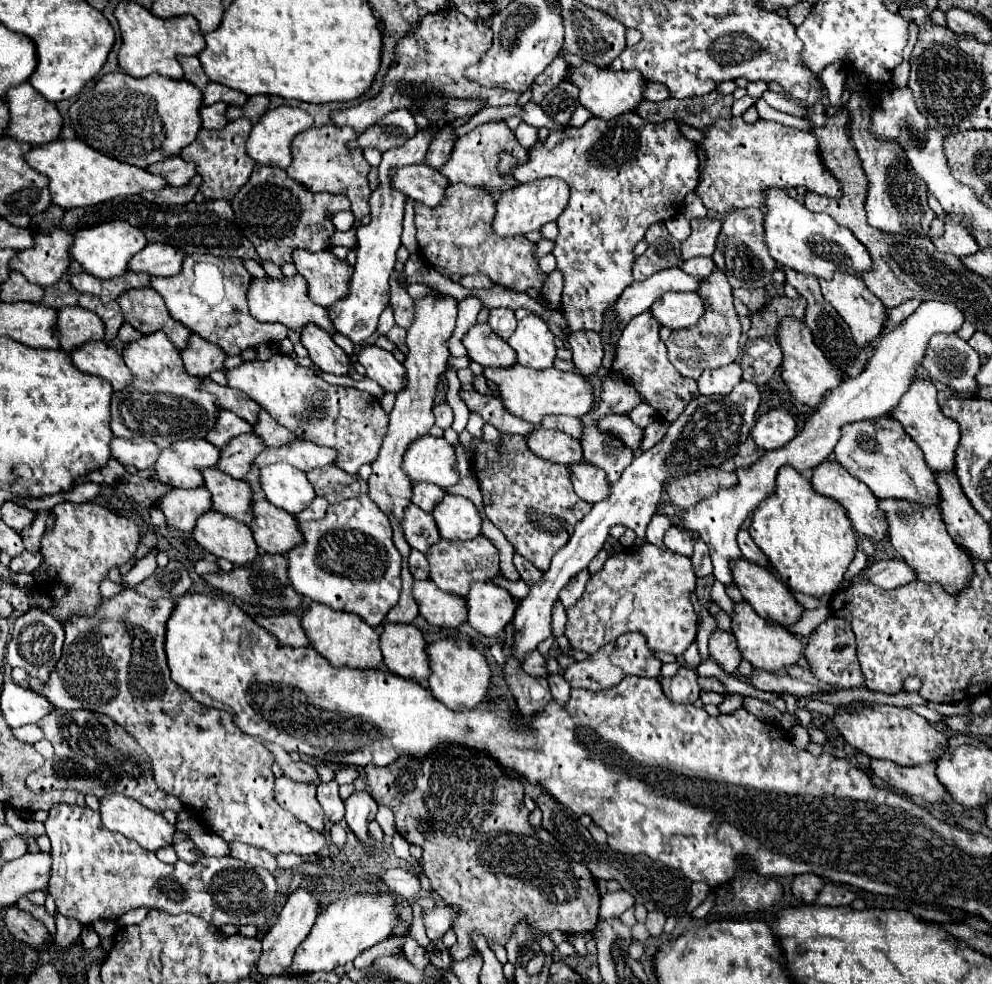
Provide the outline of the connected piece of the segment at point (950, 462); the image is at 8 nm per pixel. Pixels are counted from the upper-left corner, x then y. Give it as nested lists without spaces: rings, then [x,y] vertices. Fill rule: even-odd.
[[[916,377],[916,381],[912,381],[908,391],[902,395],[900,403],[890,411],[890,415],[896,421],[902,423],[904,431],[922,449],[924,459],[926,459],[930,469],[934,469],[934,471],[954,471],[954,465],[956,465],[954,463],[954,451],[956,451],[956,445],[958,445],[958,439],[960,439],[960,429],[958,429],[958,423],[944,417],[944,413],[940,411],[938,401],[936,401],[936,387],[934,387],[932,381]]]

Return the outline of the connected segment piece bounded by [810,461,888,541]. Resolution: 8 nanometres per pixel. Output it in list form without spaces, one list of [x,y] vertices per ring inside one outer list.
[[[836,461],[820,463],[814,469],[810,483],[812,483],[816,493],[822,493],[824,497],[830,497],[830,499],[838,501],[846,509],[846,515],[848,515],[848,519],[850,519],[850,523],[852,523],[852,527],[856,529],[858,535],[862,533],[862,535],[866,535],[874,541],[882,541],[882,537],[886,535],[888,523],[884,519],[884,513],[878,509],[876,495],[872,495],[872,491],[864,483],[860,483],[856,477],[848,475],[848,471],[844,471],[844,467],[840,467],[840,463],[836,463]]]

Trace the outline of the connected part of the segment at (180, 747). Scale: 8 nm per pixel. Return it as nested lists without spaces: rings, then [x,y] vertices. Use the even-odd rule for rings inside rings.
[[[122,587],[118,595],[104,597],[100,601],[100,611],[96,615],[72,615],[72,619],[64,625],[66,641],[50,681],[42,685],[38,679],[30,679],[30,689],[44,695],[58,709],[92,709],[112,717],[150,755],[156,785],[164,793],[178,797],[184,807],[194,811],[194,817],[204,827],[208,827],[224,841],[240,841],[246,845],[262,847],[272,855],[318,853],[328,845],[324,835],[300,823],[274,799],[274,775],[270,769],[274,759],[264,743],[244,735],[232,723],[232,715],[228,715],[228,711],[204,707],[194,699],[188,699],[188,695],[170,679],[170,669],[166,665],[164,653],[164,633],[172,609],[174,603],[170,599],[152,601],[140,597],[134,587]]]

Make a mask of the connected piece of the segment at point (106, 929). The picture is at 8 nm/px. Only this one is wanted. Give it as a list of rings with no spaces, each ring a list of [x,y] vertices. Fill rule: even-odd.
[[[98,921],[98,923],[92,923],[92,927],[100,937],[112,937],[118,929],[114,921]]]

